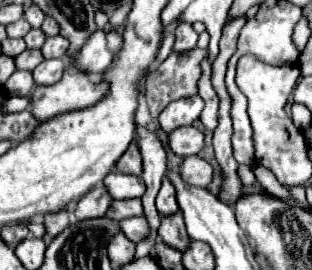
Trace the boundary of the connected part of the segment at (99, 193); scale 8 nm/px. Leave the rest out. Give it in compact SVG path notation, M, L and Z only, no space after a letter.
M97 184L93 190L89 190L75 206L73 214L77 220L91 220L91 218L101 218L105 216L107 208L111 204L111 196L107 196L107 190Z

